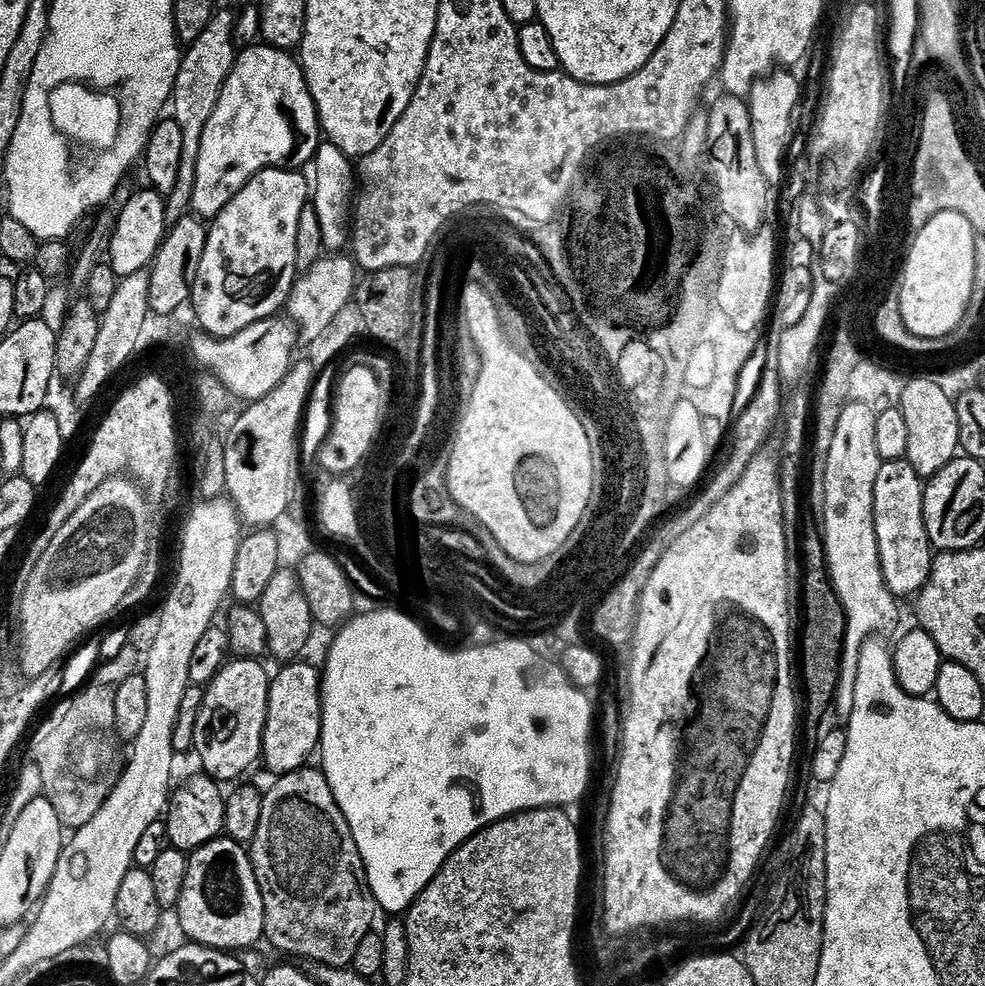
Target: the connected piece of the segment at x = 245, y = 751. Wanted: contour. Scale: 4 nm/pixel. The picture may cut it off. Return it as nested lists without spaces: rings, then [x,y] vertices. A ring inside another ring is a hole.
[[[232,658],[227,661],[207,685],[203,693],[200,712],[197,714],[194,752],[200,755],[200,764],[205,773],[213,778],[225,776],[236,780],[247,768],[252,768],[262,756],[264,747],[264,723],[268,709],[268,693],[265,681],[256,680],[253,661]]]

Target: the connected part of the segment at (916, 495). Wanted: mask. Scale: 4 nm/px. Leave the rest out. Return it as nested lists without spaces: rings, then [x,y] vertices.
[[[907,458],[883,461],[878,470],[878,482],[874,482],[874,530],[878,534],[882,578],[892,595],[897,598],[915,597],[923,590],[928,577],[932,575],[934,549],[932,543],[928,541],[928,531],[924,521],[924,485],[925,481]]]

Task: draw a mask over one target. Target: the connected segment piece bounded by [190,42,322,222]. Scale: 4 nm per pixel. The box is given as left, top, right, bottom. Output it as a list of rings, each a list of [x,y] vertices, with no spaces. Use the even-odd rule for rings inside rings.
[[[263,42],[252,44],[237,55],[236,64],[222,86],[218,106],[214,106],[214,114],[210,114],[210,122],[206,122],[206,130],[202,130],[202,146],[198,146],[191,211],[204,222],[215,220],[217,214],[259,172],[264,172],[267,168],[283,168],[287,164],[311,165],[321,143],[320,118],[316,114],[316,104],[312,101],[299,59],[291,51],[274,48],[271,44]]]

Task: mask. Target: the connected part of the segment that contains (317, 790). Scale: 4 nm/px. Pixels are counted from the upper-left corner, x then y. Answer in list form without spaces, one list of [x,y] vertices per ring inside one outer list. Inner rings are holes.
[[[305,766],[288,772],[275,782],[269,791],[263,793],[258,830],[248,846],[255,877],[262,891],[264,936],[278,951],[305,956],[312,964],[349,967],[353,963],[351,960],[359,954],[378,913],[352,831],[319,767]],[[348,860],[353,866],[352,872],[347,869]]]

